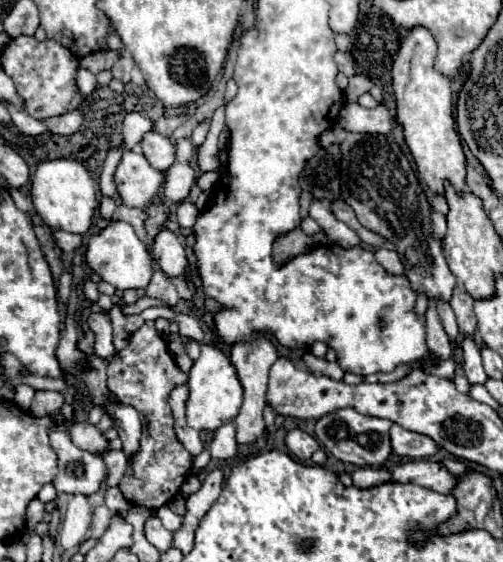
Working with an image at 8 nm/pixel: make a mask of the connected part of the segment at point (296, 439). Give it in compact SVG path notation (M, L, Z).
M292 430L292 432L288 432L288 436L286 436L286 446L288 446L288 450L296 456L296 458L300 458L300 460L310 460L310 456L316 452L316 450L320 450L320 444L316 442L316 438L314 436L310 436L310 434L306 434L306 432L302 432L302 430Z

